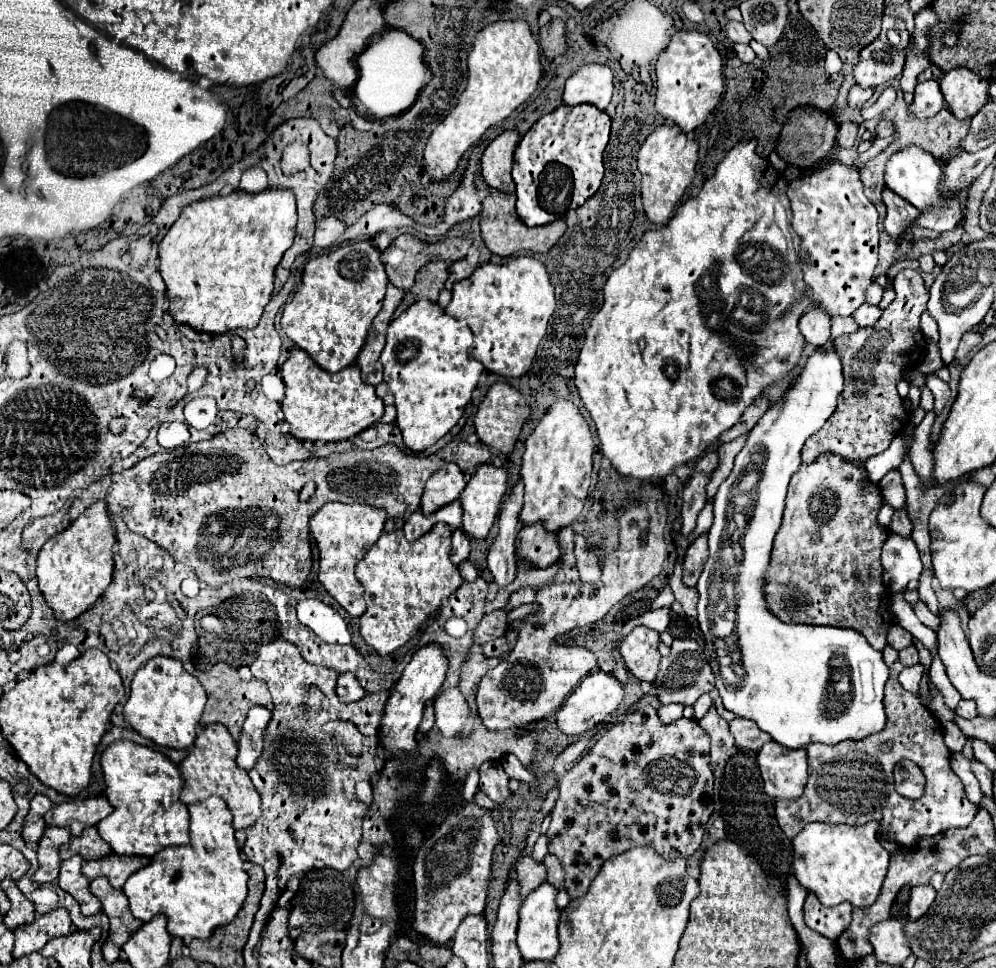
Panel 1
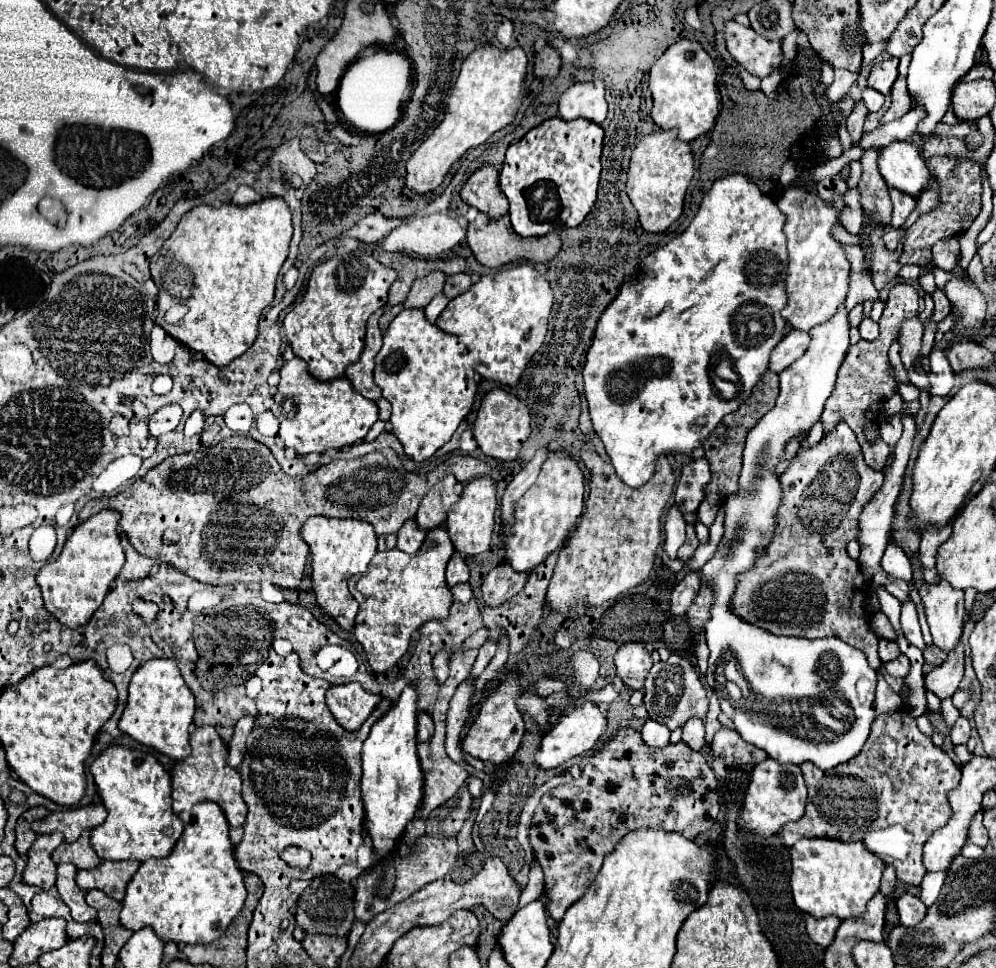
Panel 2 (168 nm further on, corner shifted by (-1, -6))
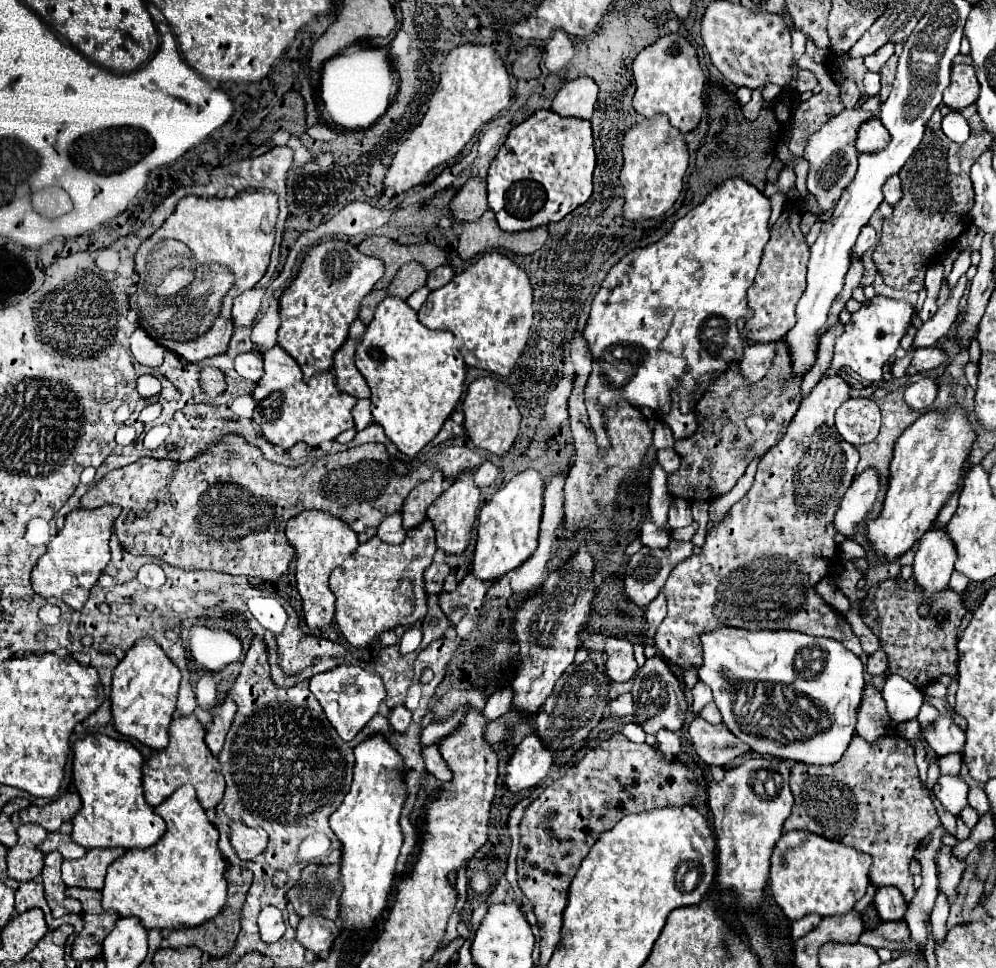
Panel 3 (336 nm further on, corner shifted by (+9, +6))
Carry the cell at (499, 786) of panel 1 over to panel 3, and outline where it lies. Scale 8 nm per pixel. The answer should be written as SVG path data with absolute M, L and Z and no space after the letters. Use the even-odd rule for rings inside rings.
M426 746L422 748L422 758L424 758L424 768L428 774L438 778L440 782L450 782L450 770L446 770L446 762L442 762L442 756L438 752L438 746Z

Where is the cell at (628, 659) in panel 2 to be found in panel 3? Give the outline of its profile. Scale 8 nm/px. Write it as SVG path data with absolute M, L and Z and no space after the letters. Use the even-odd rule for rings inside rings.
M608 638L604 646L604 666L612 682L628 682L636 674L632 644L624 638Z

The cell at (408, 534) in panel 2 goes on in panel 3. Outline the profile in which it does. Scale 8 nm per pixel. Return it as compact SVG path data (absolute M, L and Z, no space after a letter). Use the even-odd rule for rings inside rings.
M392 514L388 518L384 518L378 526L378 538L382 538L382 542L386 544L400 544L406 536L406 530L402 528L402 516L400 514Z

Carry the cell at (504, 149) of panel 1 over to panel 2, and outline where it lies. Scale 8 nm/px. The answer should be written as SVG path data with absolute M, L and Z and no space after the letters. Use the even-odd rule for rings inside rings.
M482 164L464 184L462 200L476 206L490 218L500 218L508 212L508 200L500 188L500 170L494 164Z

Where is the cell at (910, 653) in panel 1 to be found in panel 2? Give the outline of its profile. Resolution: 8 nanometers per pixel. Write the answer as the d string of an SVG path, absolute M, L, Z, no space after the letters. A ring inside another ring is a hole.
M900 654L898 658L894 658L892 662L888 662L888 664L884 664L884 670L890 674L890 676L902 676L904 678L904 674L908 674L910 672L910 660L908 660L908 656L904 656L904 654Z

